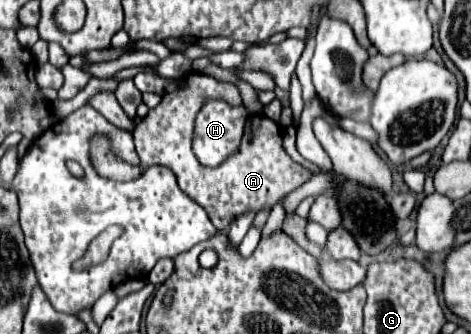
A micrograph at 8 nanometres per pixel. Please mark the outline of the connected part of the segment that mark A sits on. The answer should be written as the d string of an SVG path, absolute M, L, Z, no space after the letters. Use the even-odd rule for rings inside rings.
M190 73L190 77L186 77L184 89L166 93L162 101L154 109L150 109L148 115L134 127L134 143L140 157L140 165L132 166L124 159L116 157L110 149L108 137L94 135L90 143L90 159L94 169L102 177L130 181L140 177L150 165L166 165L176 173L180 189L206 209L206 213L218 229L228 229L228 225L246 211L258 213L266 207L272 209L278 203L278 199L286 197L290 191L294 191L312 177L308 169L294 163L292 157L284 151L280 127L262 113L250 117L240 151L236 155L226 159L226 163L222 163L216 169L202 167L196 155L192 153L192 133L194 117L200 111L202 103L209 98L224 100L230 105L242 105L240 92L234 84L220 82L201 73Z

